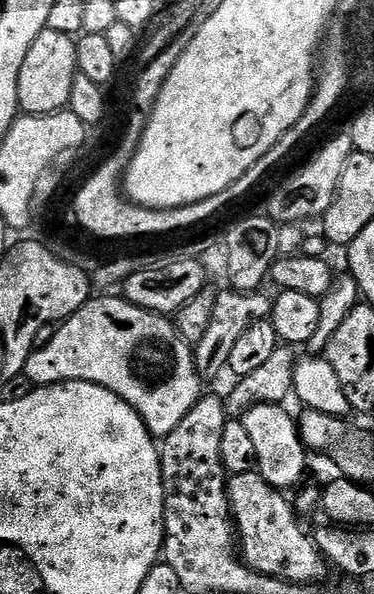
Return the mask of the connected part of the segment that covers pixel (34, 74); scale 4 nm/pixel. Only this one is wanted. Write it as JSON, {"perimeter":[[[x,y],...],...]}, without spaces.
{"perimeter":[[[46,30],[29,45],[29,53],[25,53],[25,62],[21,65],[21,77],[17,77],[17,97],[22,114],[52,115],[68,106],[74,77],[79,73],[75,44],[76,40],[70,35]]]}

